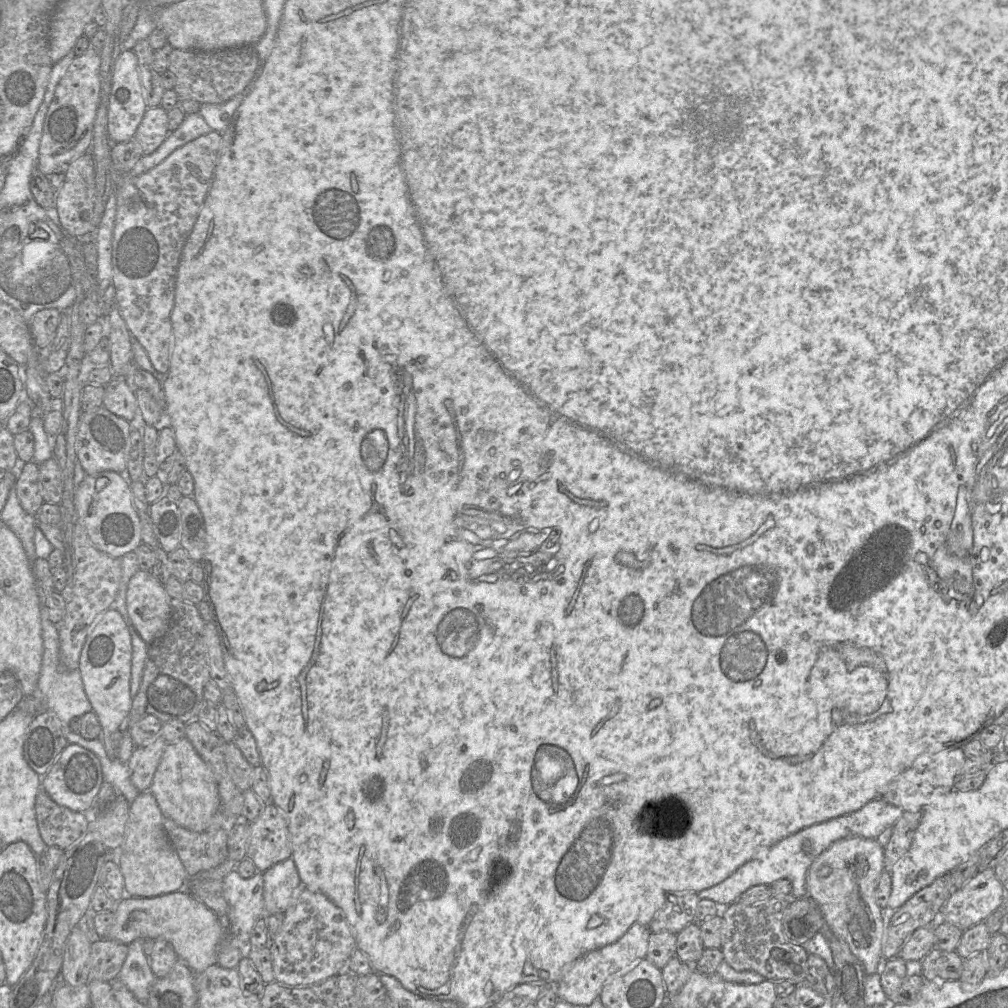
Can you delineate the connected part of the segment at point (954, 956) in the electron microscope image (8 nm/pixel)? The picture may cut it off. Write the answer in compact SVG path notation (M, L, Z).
M933 948L921 961L921 976L925 981L947 981L960 978L963 961L956 951Z

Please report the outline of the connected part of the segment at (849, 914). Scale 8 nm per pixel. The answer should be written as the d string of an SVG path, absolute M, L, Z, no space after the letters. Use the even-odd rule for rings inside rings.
M848 837L835 841L817 856L806 877L808 896L819 905L826 926L848 944L851 952L861 961L866 975L878 973L883 961L881 949L884 923L882 909L876 902L875 891L884 871L884 848L876 839Z

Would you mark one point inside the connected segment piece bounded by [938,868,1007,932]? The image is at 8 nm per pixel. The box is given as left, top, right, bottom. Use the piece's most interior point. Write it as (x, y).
(979, 897)

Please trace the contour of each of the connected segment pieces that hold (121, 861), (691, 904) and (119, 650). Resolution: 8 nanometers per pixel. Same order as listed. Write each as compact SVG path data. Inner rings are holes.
M150 791L140 792L129 806L123 844L117 863L124 879L125 896L153 898L187 889L190 878L163 826L163 814Z
M697 893L672 895L648 925L651 933L668 931L675 935L688 924L696 922L700 898Z
M110 608L90 630L79 659L79 671L84 690L99 719L103 734L120 730L129 717L132 703L131 665L132 643L129 629L121 614Z

